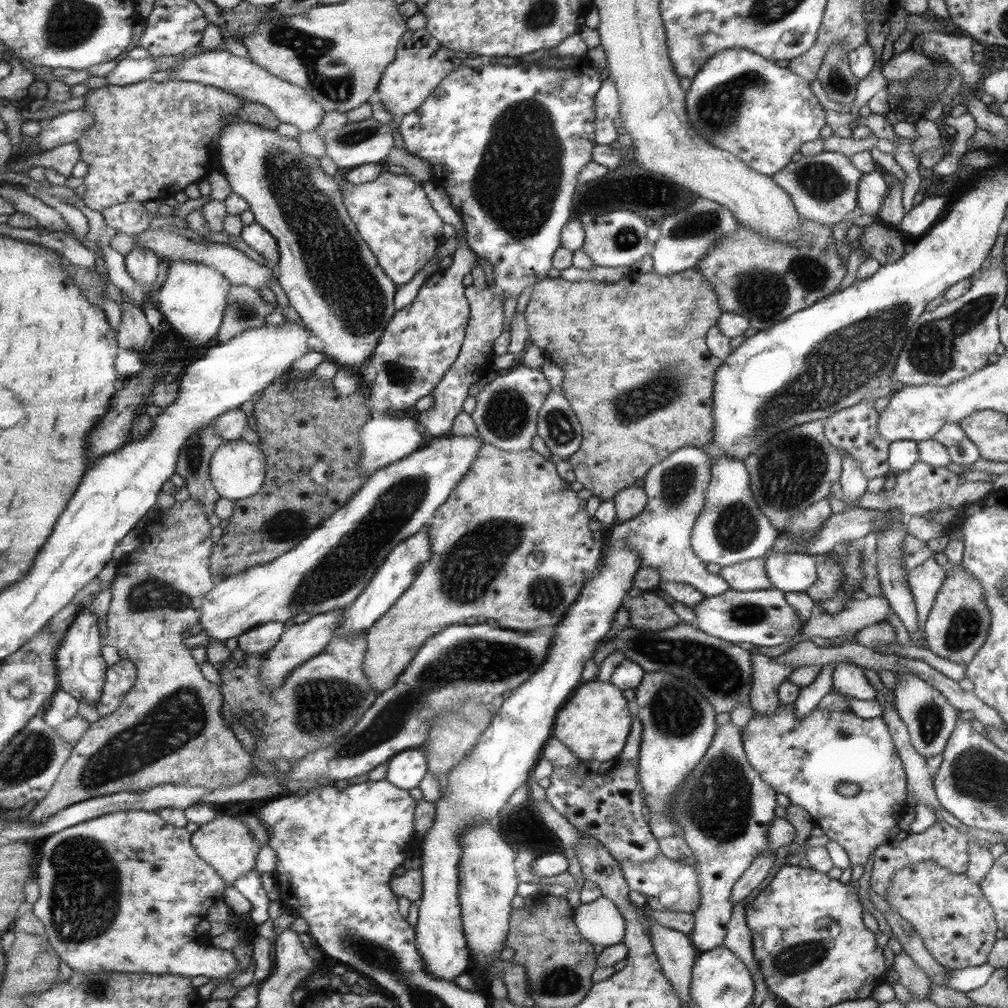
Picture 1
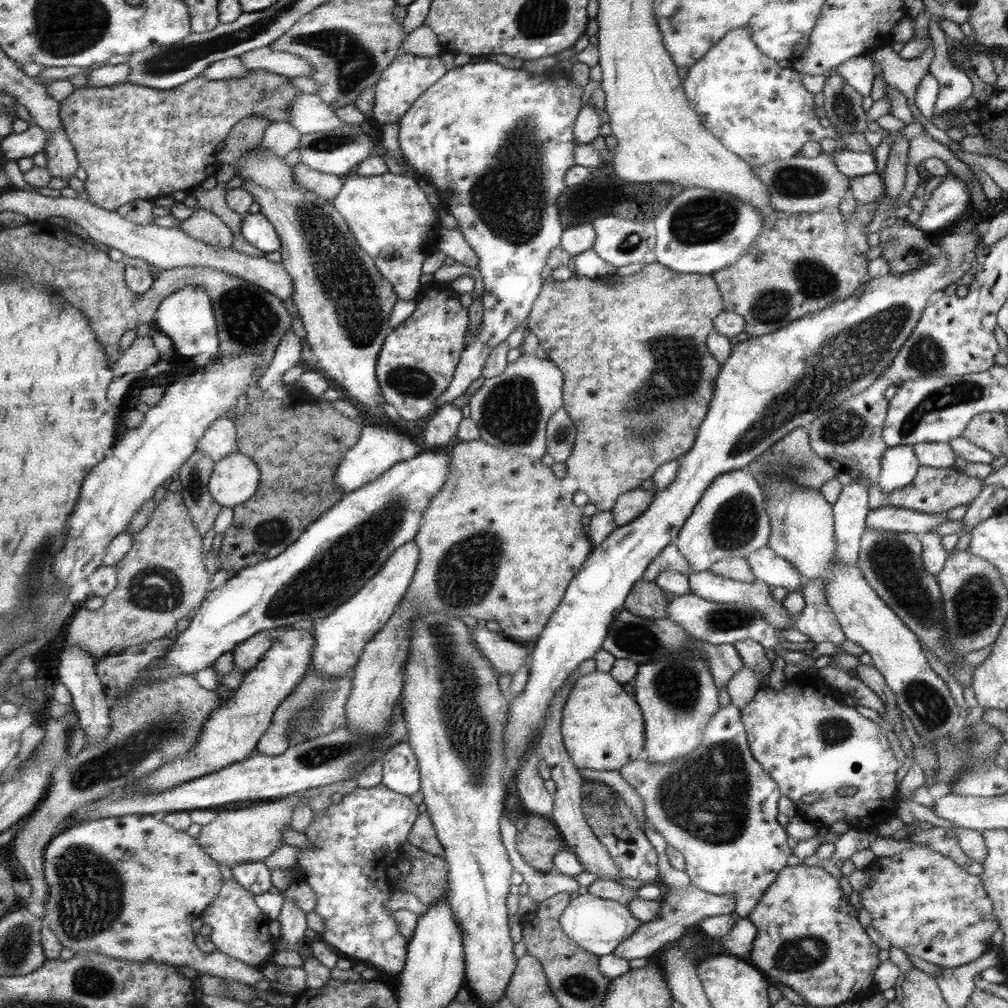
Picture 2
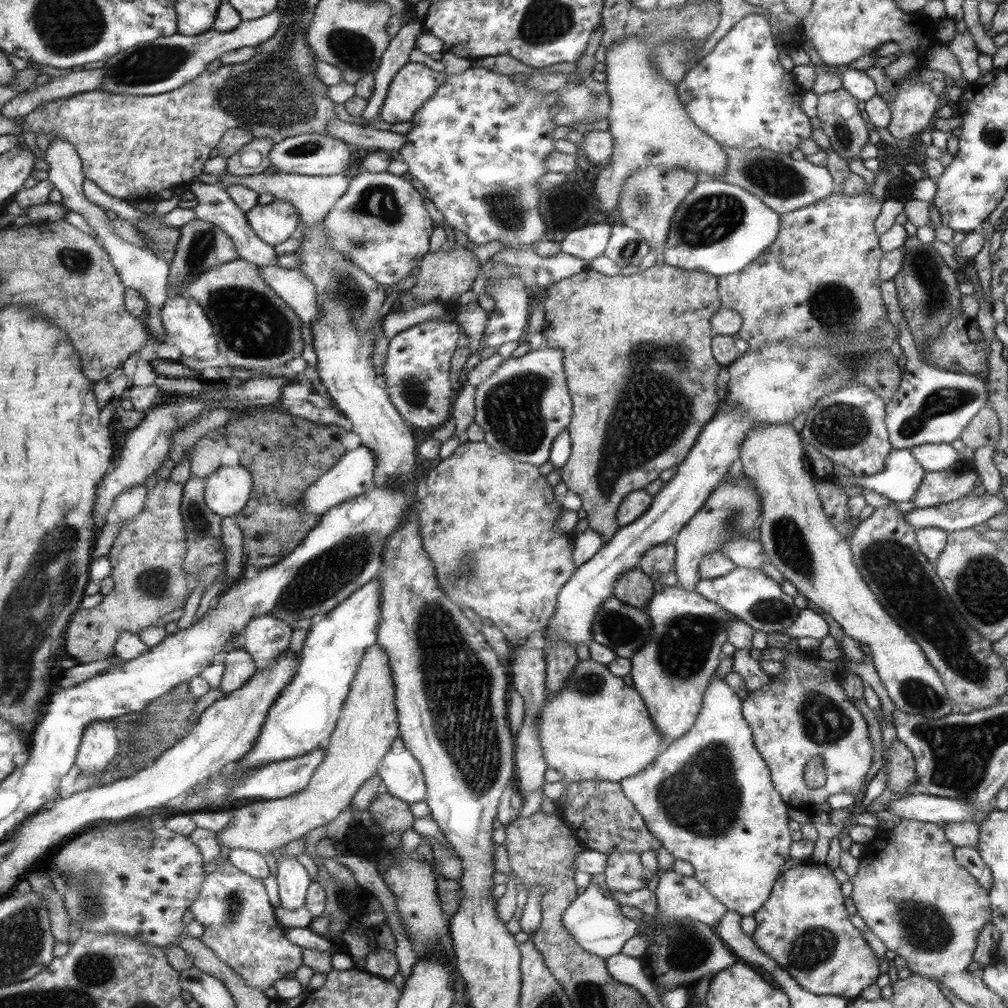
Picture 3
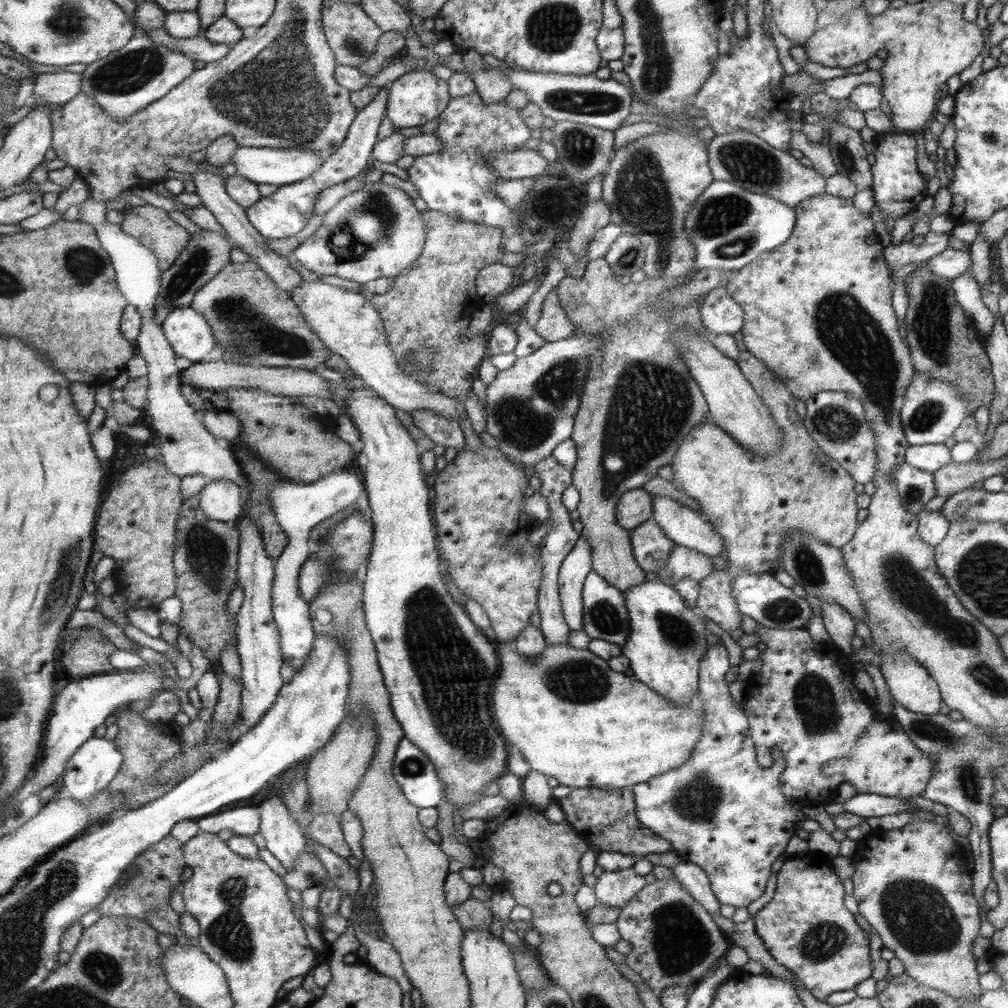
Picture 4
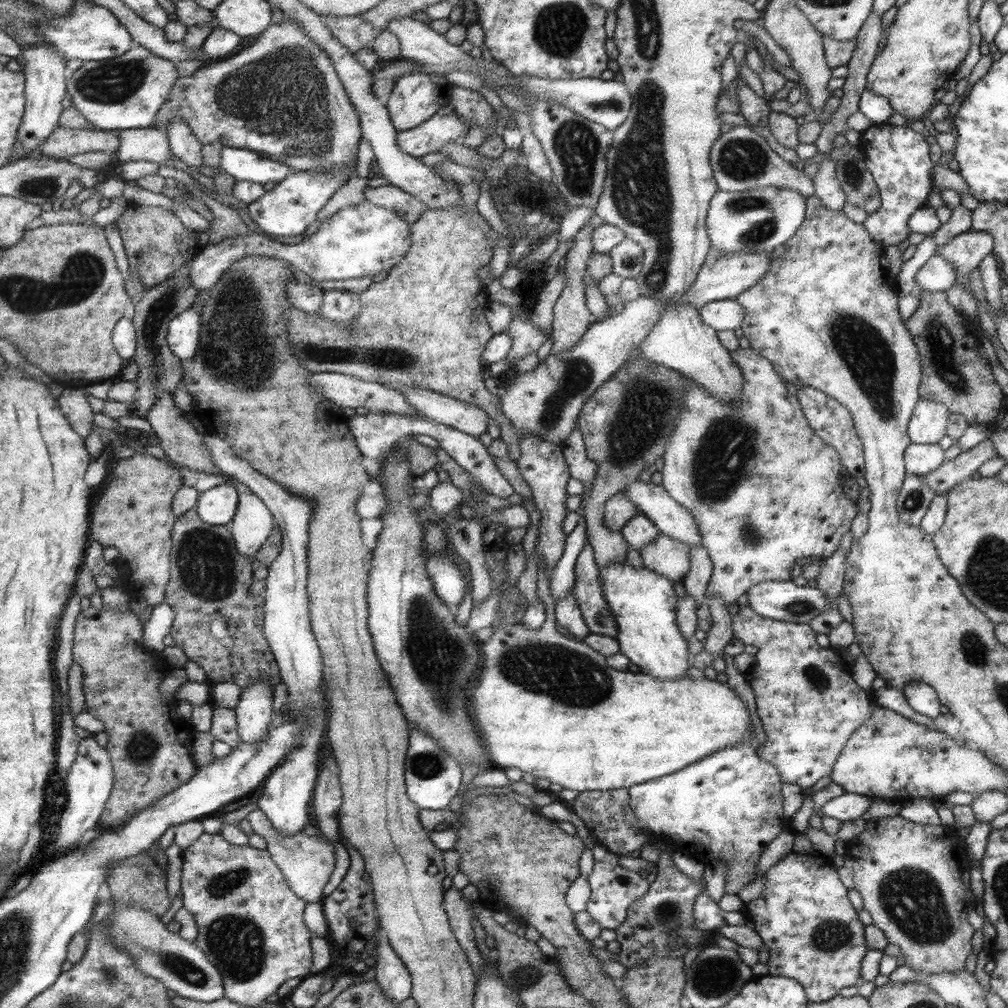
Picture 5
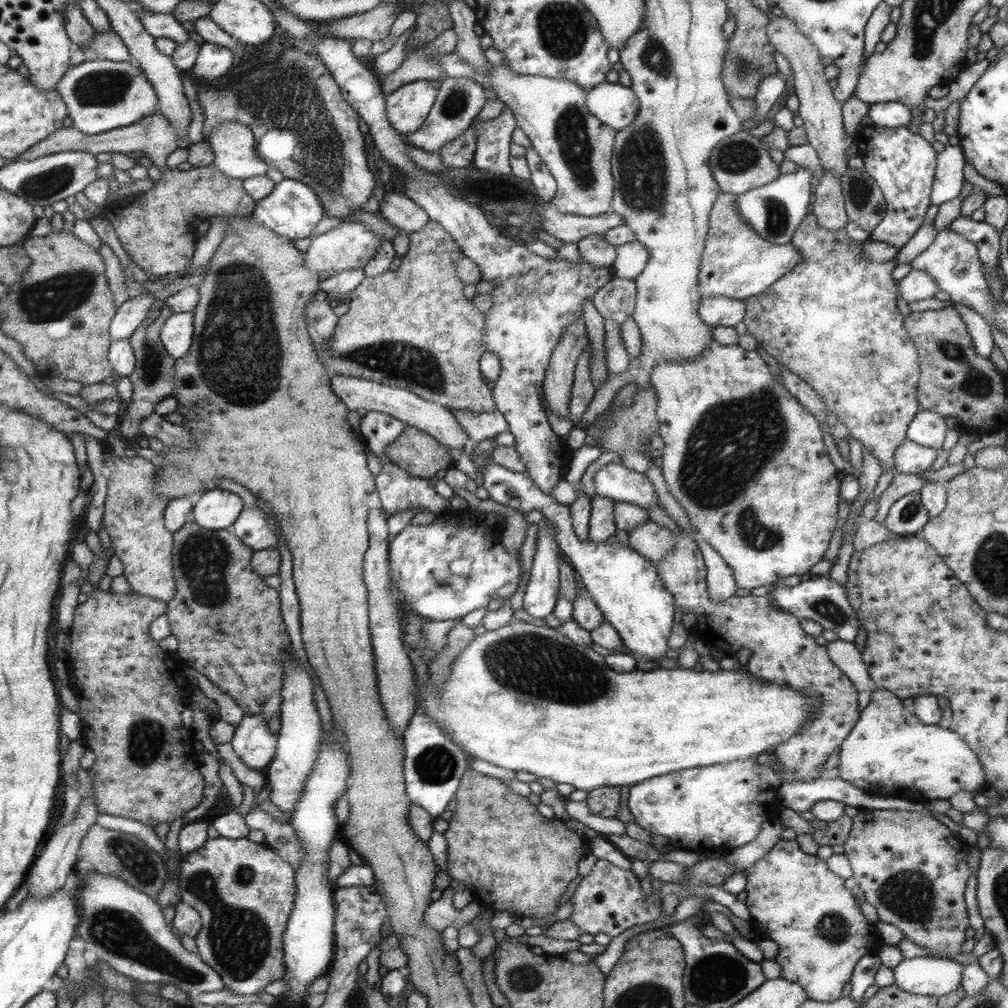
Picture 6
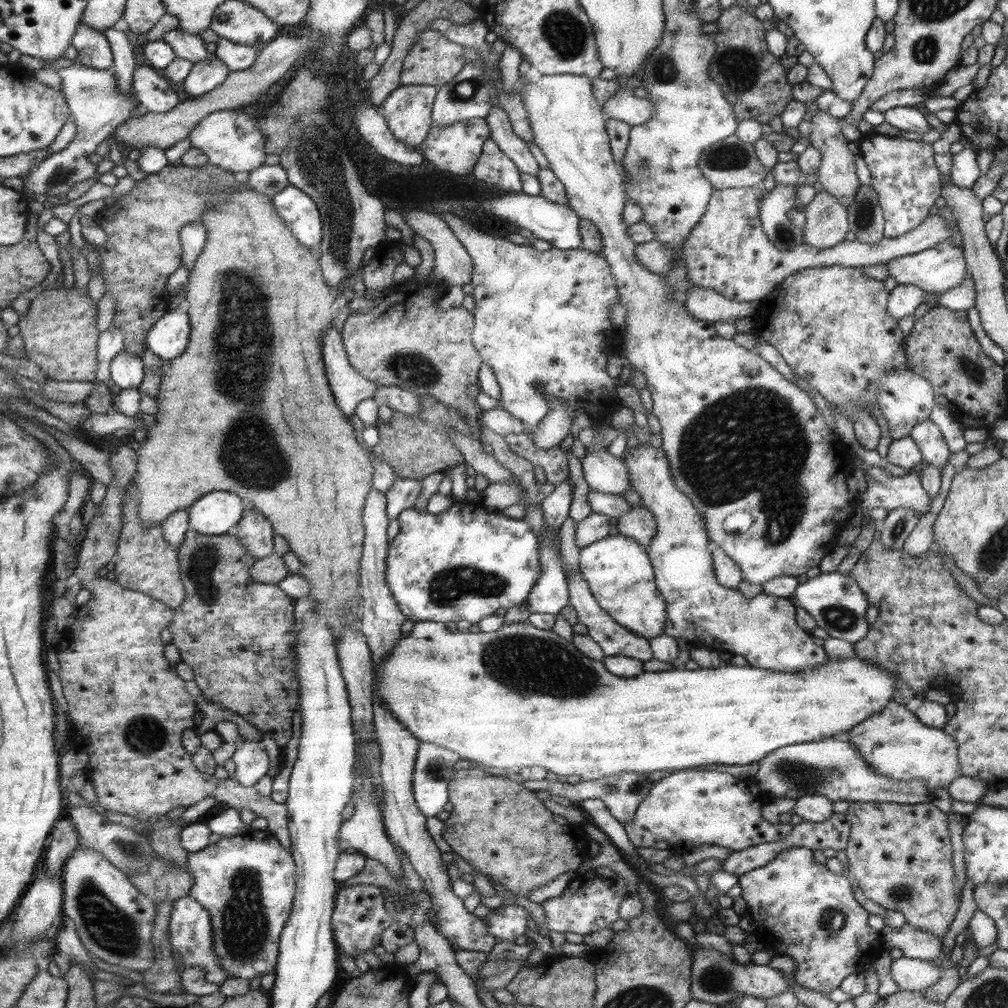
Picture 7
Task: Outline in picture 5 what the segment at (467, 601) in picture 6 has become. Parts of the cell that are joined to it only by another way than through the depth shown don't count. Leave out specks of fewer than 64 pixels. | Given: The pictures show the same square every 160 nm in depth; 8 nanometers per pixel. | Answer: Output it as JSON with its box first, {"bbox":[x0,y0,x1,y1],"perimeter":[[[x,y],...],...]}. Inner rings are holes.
{"bbox":[425,549,466,606],"perimeter":[[[445,549],[443,557],[430,557],[428,554],[425,570],[431,576],[435,592],[439,598],[446,604],[457,606],[466,591],[465,582],[459,573],[459,568],[451,560]]]}

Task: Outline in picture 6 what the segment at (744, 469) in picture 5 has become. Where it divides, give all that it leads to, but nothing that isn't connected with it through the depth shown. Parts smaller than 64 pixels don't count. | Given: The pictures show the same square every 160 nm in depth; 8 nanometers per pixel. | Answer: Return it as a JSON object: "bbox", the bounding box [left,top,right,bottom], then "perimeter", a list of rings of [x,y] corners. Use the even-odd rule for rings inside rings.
{"bbox":[650,339,839,590],"perimeter":[[[712,339],[707,349],[693,361],[667,362],[655,365],[650,372],[650,384],[658,396],[657,416],[659,422],[658,435],[663,441],[661,455],[661,476],[665,481],[667,492],[685,511],[690,526],[697,531],[705,543],[709,544],[721,557],[721,561],[731,569],[731,576],[737,588],[751,590],[758,586],[769,586],[786,576],[800,576],[819,562],[825,552],[833,530],[837,526],[837,494],[839,494],[839,476],[831,464],[825,444],[821,438],[821,430],[815,417],[787,390],[779,380],[769,373],[767,364],[755,350],[742,350],[737,345],[719,345]]]}

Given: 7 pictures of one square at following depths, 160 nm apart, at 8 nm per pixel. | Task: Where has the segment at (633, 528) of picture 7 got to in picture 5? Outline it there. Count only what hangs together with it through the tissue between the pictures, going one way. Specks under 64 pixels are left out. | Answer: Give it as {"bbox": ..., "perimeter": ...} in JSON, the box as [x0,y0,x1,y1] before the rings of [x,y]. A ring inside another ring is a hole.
{"bbox":[639,533,689,583],"perimeter":[[[658,533],[658,538],[639,550],[643,567],[661,576],[667,577],[672,583],[682,582],[689,572],[689,549],[686,544]]]}

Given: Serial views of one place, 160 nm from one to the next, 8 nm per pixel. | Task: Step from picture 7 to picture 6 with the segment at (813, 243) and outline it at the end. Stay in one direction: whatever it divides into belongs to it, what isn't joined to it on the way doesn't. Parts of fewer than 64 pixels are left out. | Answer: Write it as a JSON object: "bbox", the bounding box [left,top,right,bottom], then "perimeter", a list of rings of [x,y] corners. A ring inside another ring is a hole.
{"bbox":[812,171,848,231],"perimeter":[[[825,171],[818,179],[813,193],[815,200],[812,213],[816,221],[828,231],[844,227],[848,218],[844,211],[844,196],[840,182],[829,171]]]}

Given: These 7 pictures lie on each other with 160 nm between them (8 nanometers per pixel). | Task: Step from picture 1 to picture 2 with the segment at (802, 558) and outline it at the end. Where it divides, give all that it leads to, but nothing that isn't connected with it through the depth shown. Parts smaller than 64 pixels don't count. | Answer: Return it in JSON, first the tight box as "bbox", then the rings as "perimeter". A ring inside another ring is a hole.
{"bbox":[744,546,806,592],"perimeter":[[[764,546],[755,552],[750,552],[744,559],[761,582],[769,587],[784,588],[788,592],[793,592],[806,580],[798,570],[793,568],[793,564],[779,557],[773,550]]]}

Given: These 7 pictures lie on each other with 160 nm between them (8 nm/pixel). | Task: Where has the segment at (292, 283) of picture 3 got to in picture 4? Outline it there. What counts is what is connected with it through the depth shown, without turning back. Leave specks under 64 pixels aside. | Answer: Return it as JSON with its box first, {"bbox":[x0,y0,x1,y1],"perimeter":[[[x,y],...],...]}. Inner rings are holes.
{"bbox":[288,282,467,422],"perimeter":[[[299,282],[299,285],[288,292],[291,301],[299,308],[299,313],[310,326],[311,331],[319,337],[327,350],[333,355],[340,356],[352,372],[361,377],[365,385],[371,387],[387,404],[397,410],[409,412],[410,410],[427,409],[433,414],[455,420],[458,422],[461,416],[467,418],[463,408],[462,398],[455,402],[452,397],[443,396],[438,391],[425,388],[411,374],[400,371],[395,358],[389,350],[389,342],[386,341],[383,332],[383,322],[379,314],[371,308],[369,301],[361,294],[349,292],[335,285],[313,282]]]}

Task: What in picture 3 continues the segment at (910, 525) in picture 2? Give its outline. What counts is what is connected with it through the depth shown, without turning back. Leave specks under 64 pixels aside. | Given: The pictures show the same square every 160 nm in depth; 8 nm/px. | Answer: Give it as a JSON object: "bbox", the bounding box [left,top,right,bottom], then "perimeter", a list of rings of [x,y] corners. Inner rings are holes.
{"bbox":[902,493,1006,533],"perimeter":[[[970,493],[938,507],[914,508],[902,519],[915,531],[933,526],[948,533],[970,528],[995,514],[1003,514],[1006,512],[1005,505],[1005,499],[1000,495],[973,496]]]}

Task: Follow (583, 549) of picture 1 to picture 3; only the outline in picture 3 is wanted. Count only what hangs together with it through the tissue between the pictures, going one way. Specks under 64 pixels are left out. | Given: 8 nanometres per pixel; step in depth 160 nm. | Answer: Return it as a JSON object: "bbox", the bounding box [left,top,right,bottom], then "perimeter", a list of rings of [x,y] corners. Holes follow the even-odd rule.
{"bbox":[214,441,574,853],"perimeter":[[[465,441],[458,445],[453,453],[445,458],[440,459],[437,465],[430,470],[424,482],[418,484],[417,506],[414,511],[418,516],[418,533],[422,540],[422,549],[430,557],[431,567],[434,569],[435,580],[442,593],[459,608],[467,608],[473,611],[481,619],[491,620],[491,624],[500,630],[509,647],[523,645],[527,636],[531,632],[544,630],[547,623],[554,616],[557,607],[557,596],[567,579],[574,574],[573,558],[571,558],[571,538],[567,534],[557,534],[553,532],[553,524],[557,516],[561,514],[561,504],[553,502],[553,488],[549,488],[544,476],[539,476],[535,465],[516,461],[508,457],[506,453],[499,452],[498,449],[491,448],[490,445],[483,441],[469,442]],[[371,645],[366,648],[366,652],[358,664],[357,674],[350,682],[349,694],[342,704],[341,714],[335,723],[334,730],[331,731],[330,738],[327,740],[322,764],[307,783],[307,787],[286,799],[265,800],[265,802],[255,802],[255,804],[243,806],[239,810],[231,810],[233,813],[229,818],[229,824],[223,830],[214,833],[215,841],[219,847],[229,848],[229,850],[244,848],[245,850],[255,850],[258,853],[275,852],[279,847],[299,839],[307,832],[317,827],[324,827],[341,811],[348,808],[357,788],[367,778],[378,773],[378,766],[382,763],[386,752],[390,750],[391,743],[398,738],[397,720],[390,658],[379,645]]]}

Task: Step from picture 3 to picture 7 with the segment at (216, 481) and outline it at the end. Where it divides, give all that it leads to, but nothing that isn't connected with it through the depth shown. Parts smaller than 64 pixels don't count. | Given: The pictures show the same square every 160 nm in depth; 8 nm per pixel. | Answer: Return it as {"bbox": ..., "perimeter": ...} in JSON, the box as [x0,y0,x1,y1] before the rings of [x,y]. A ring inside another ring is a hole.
{"bbox":[189,491,244,535],"perimeter":[[[211,491],[189,507],[189,528],[204,535],[225,534],[244,513],[241,498],[235,493]]]}

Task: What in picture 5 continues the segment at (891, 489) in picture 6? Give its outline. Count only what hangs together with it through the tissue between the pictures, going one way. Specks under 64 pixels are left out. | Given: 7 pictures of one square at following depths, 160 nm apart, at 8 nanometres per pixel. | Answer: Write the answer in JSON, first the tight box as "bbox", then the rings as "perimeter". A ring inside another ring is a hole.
{"bbox":[920,437,998,494],"perimeter":[[[988,437],[968,450],[961,451],[954,459],[944,460],[935,470],[920,476],[922,481],[939,494],[949,491],[958,482],[976,475],[980,464],[998,456],[994,442]]]}

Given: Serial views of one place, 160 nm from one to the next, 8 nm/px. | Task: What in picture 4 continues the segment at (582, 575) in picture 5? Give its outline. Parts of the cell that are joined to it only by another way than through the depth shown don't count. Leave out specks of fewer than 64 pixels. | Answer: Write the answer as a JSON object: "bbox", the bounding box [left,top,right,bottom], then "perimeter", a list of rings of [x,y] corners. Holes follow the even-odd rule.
{"bbox":[582,572,630,648],"perimeter":[[[589,572],[582,584],[582,630],[591,638],[599,638],[621,648],[630,633],[630,620],[620,590],[609,586],[596,572]]]}

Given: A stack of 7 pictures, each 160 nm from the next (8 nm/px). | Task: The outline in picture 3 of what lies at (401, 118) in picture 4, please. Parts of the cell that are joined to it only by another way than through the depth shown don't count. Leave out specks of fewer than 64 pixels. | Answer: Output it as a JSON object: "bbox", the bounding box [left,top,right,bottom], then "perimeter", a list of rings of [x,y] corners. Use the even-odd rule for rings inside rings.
{"bbox":[378,62,446,122],"perimeter":[[[407,62],[394,74],[378,115],[383,122],[407,122],[414,112],[445,82],[446,74],[421,62]]]}

